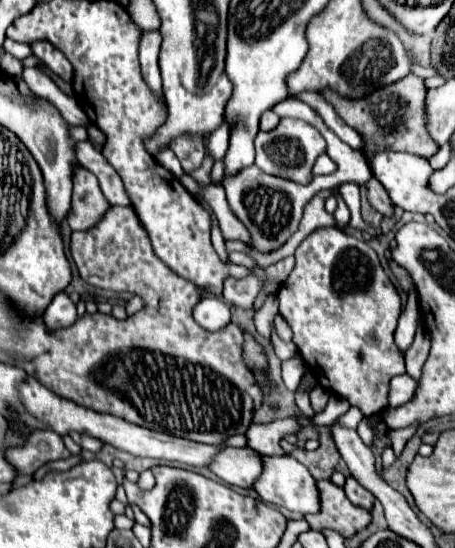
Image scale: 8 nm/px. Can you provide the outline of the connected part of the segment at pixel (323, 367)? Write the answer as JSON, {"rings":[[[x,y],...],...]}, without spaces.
{"rings":[[[339,227],[315,229],[295,251],[295,269],[277,293],[279,313],[293,329],[293,341],[321,387],[345,397],[359,407],[363,415],[375,415],[387,407],[389,379],[405,373],[403,353],[393,341],[401,313],[401,297],[389,277],[383,273],[377,253],[361,239],[351,237]]]}

